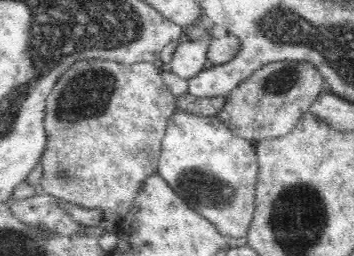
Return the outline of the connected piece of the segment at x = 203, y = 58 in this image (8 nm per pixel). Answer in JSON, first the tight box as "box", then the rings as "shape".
{"box":[170,40,210,80],"shape":[[[183,40],[173,54],[173,61],[170,63],[172,72],[181,78],[189,80],[202,72],[207,62],[207,51],[210,42]]]}

